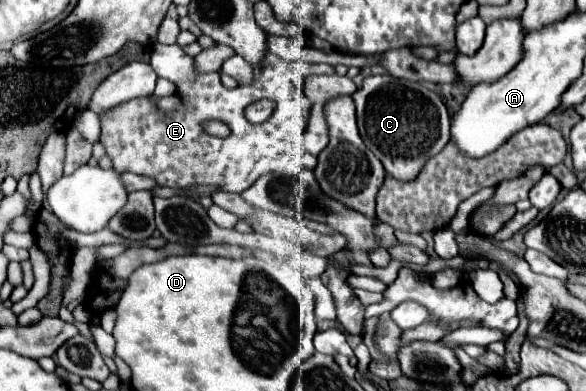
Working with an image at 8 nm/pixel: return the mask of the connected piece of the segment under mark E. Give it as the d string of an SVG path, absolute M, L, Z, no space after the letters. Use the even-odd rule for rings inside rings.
M162 45L162 59L184 59L182 79L173 95L162 99L151 95L126 101L100 115L100 141L104 143L114 169L120 173L130 171L152 177L162 187L190 189L208 185L232 193L242 193L266 173L300 177L302 171L312 171L314 175L317 157L314 156L314 160L298 160L309 159L308 153L292 152L296 147L302 147L302 135L308 127L312 107L304 93L304 77L334 75L332 65L280 63L278 67L264 67L252 87L240 85L236 89L226 89L220 81L220 73L198 75L192 57L178 45ZM264 97L276 101L276 109L266 123L254 125L246 119L244 109ZM210 119L226 123L230 127L230 135L208 135L202 125Z

